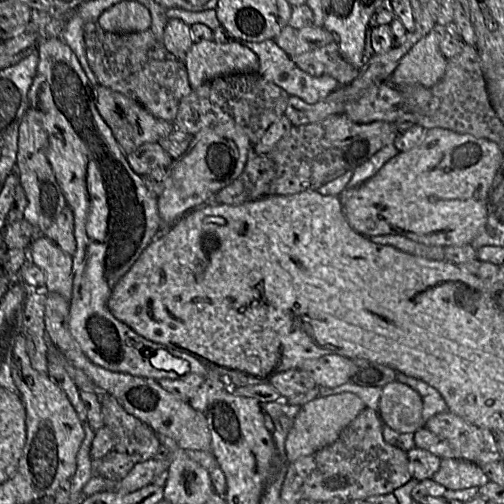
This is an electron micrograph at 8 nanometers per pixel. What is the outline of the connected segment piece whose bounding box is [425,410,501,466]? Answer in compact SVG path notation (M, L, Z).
M448 410L431 417L425 426L445 439L457 453L457 458L479 466L501 460L496 433L471 424Z

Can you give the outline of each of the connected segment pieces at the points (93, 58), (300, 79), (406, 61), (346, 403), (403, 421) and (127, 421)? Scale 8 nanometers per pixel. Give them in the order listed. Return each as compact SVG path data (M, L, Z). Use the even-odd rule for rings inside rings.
M90 21L84 26L84 42L87 63L99 86L135 100L158 119L174 122L180 103L175 97L175 84L184 65L179 60L158 61L151 58L148 53L156 40L149 30L115 34L102 29L97 21Z
M275 39L259 43L239 42L257 55L257 74L285 90L290 96L297 96L308 104L323 100L340 85L331 76L313 77L301 70L276 44Z
M436 29L431 30L402 57L387 82L397 88L435 85L443 76L447 65L439 42L440 34Z
M342 392L317 398L303 404L296 414L293 424L285 440L285 459L292 462L307 456L333 443L350 424L350 422L365 408L363 401L355 394Z
M394 380L381 387L377 414L387 426L400 433L415 433L423 427L423 401L407 384Z
M101 391L98 399L104 427L113 434L113 451L130 456L136 463L153 459L161 445L154 431L128 414L107 391Z

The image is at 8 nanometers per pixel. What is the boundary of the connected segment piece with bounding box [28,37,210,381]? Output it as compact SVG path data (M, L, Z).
M55 37L42 41L36 49L39 62L28 98L31 108L37 112L40 126L48 132L50 146L47 158L67 206L74 215L76 249L72 254L73 285L69 299L69 329L73 338L87 358L111 371L155 381L162 378L175 379L188 373L207 376L210 370L198 359L140 336L108 310L106 302L116 282L161 233L163 222L158 212L157 196L148 190L143 177L130 167L127 154L121 150L97 109L96 87L88 79L71 48L59 37Z

